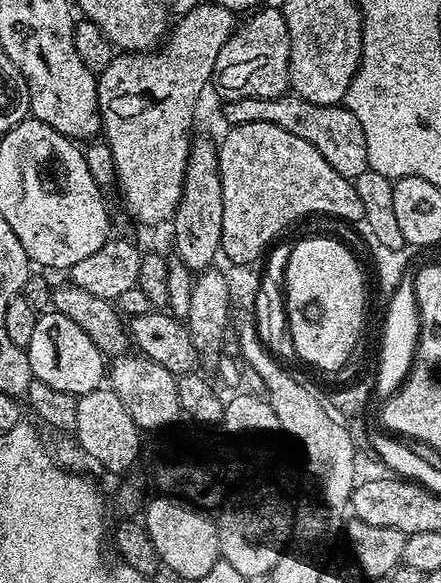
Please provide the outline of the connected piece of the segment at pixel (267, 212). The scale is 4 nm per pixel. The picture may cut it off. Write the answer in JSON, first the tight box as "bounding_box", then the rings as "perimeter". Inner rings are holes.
{"bounding_box":[218,123,364,265],"perimeter":[[[242,123],[231,126],[227,131],[229,133],[225,135],[224,142],[221,140],[218,145],[220,178],[222,179],[222,239],[220,240],[220,248],[225,258],[228,256],[236,265],[248,265],[251,261],[256,260],[259,262],[269,252],[273,242],[277,240],[275,237],[287,225],[293,224],[292,226],[295,226],[301,219],[309,218],[312,211],[325,210],[330,216],[336,213],[340,216],[340,220],[349,223],[363,222],[364,208],[362,207],[362,199],[358,199],[355,184],[338,171],[334,171],[334,167],[330,167],[330,163],[326,163],[326,159],[322,159],[322,155],[318,155],[318,151],[314,151],[314,147],[310,147],[310,143],[306,143],[306,139],[298,139],[298,135],[290,135],[290,131],[286,131],[274,123]]]}

